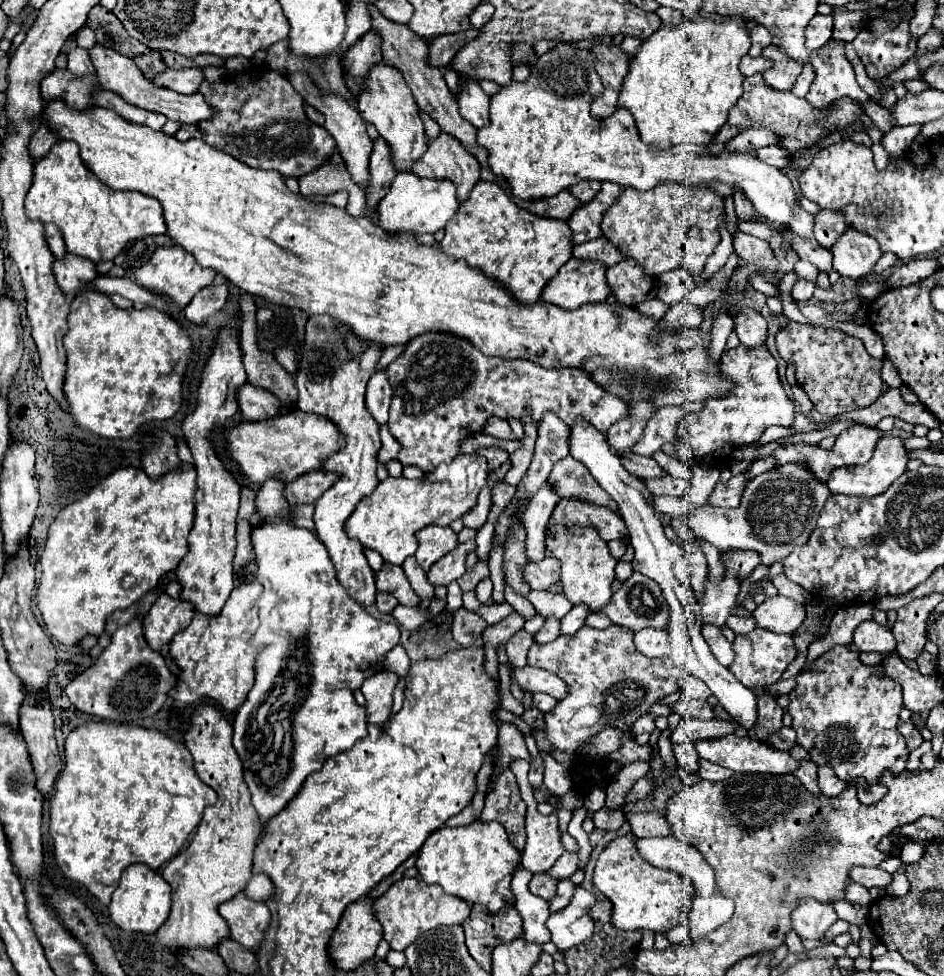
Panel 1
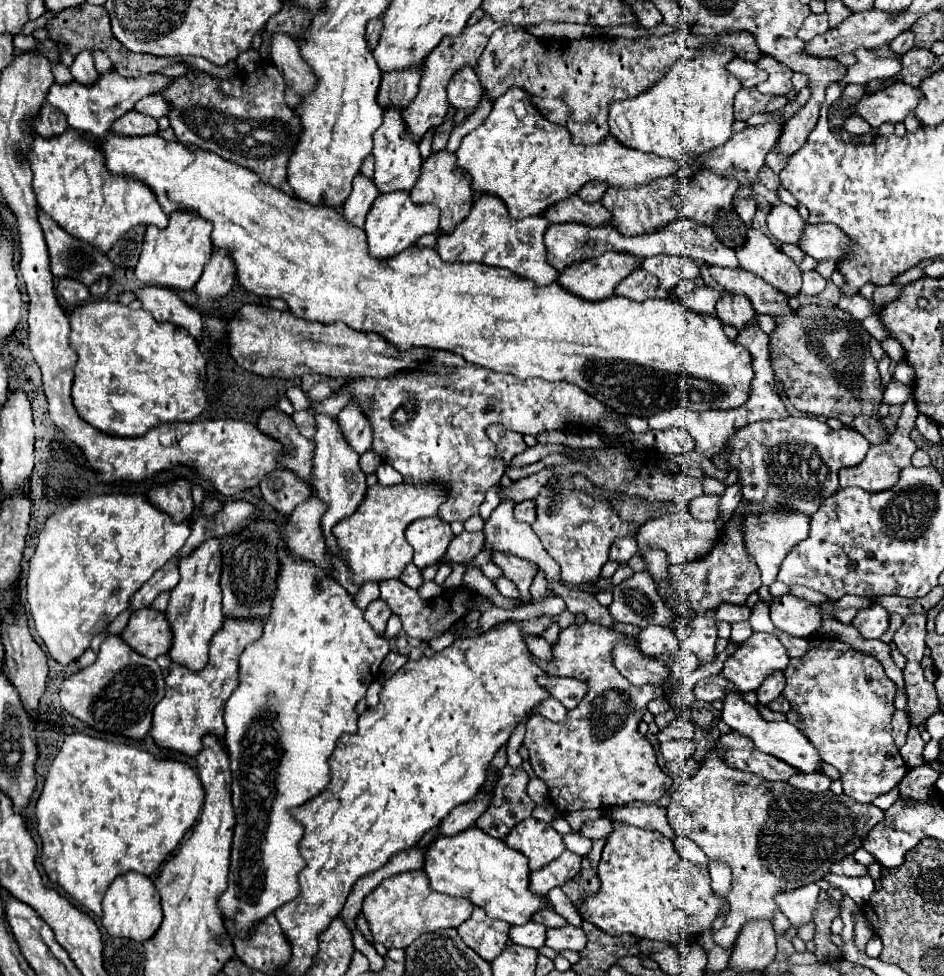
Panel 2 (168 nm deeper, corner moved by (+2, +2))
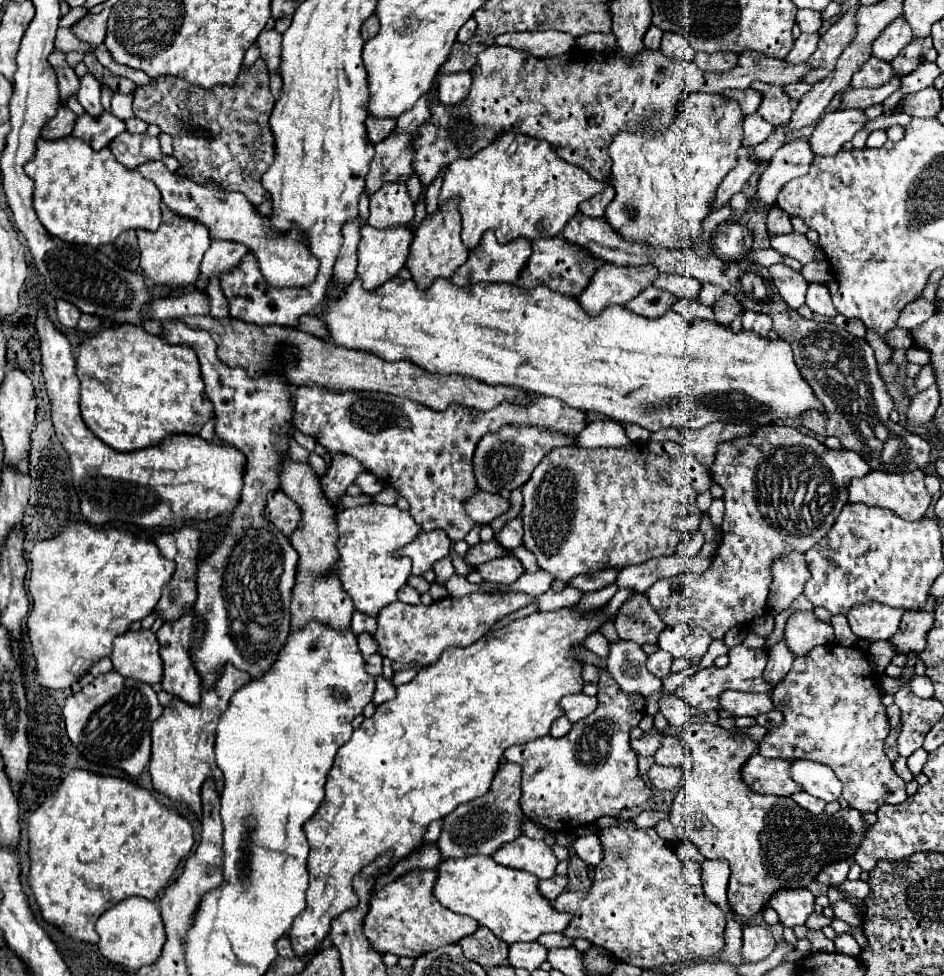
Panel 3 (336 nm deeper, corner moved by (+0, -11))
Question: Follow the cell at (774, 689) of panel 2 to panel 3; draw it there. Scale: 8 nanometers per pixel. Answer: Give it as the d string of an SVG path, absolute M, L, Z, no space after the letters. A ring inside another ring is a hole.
M778 641L776 645L772 645L768 649L768 665L766 665L766 681L770 681L772 685L776 685L778 681L782 681L784 673L790 671L790 665L794 661L794 653L788 649L786 641Z

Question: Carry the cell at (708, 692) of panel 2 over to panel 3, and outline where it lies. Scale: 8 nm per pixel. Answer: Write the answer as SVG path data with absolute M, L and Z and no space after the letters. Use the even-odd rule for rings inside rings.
M726 691L720 697L722 709L734 715L750 715L758 717L774 709L770 693L744 693L744 691Z

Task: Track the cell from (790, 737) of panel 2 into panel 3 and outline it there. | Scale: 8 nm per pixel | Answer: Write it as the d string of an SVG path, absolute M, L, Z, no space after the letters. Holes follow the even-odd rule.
M794 761L792 763L792 777L798 781L806 793L830 803L840 799L842 783L840 779L828 769L828 765L812 763L812 761Z

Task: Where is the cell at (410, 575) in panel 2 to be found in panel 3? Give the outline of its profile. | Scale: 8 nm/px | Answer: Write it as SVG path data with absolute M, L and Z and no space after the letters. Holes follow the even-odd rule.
M408 583L398 591L398 601L402 601L402 603L410 603L410 605L416 605L416 603L420 603L420 593L414 589L414 587L410 587Z

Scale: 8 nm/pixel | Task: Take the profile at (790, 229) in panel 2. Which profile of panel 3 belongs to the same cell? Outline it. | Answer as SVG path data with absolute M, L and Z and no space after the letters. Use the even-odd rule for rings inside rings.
M772 207L768 211L768 231L770 233L792 233L792 225L790 225L790 215L784 213L780 207Z

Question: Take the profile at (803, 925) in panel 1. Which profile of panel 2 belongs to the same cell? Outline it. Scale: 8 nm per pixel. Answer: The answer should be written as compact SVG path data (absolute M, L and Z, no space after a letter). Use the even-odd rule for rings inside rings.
M808 884L792 892L778 894L776 904L792 922L792 926L798 928L814 920L814 910L818 908L818 894L820 894L820 888L816 884Z

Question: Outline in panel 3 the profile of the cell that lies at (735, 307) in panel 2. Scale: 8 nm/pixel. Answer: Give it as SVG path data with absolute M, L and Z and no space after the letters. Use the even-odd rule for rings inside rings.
M724 293L724 297L720 297L716 303L714 303L714 319L722 325L728 325L736 315L740 315L744 309L742 305L734 299L734 295L730 293Z

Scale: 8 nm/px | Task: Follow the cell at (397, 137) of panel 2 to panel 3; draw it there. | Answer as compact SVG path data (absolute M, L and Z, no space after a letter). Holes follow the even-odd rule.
M406 183L382 185L374 197L370 197L370 217L368 225L374 229L406 227L414 219L414 205L408 197Z

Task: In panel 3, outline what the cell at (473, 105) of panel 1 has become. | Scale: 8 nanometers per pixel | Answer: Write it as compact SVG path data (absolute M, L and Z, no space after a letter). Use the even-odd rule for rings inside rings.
M440 73L436 97L444 105L456 105L470 91L470 73Z

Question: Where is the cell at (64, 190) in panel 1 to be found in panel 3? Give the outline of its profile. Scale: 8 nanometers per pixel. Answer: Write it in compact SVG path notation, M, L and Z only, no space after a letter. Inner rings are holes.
M72 135L56 141L40 137L36 141L36 155L24 165L24 173L34 181L34 209L38 213L40 223L52 237L58 237L62 241L100 247L104 243L114 243L114 239L128 229L140 227L154 231L160 225L162 213L158 187L150 179L144 179L138 171L122 169L122 165L114 161L114 155L108 147L94 151L88 143Z

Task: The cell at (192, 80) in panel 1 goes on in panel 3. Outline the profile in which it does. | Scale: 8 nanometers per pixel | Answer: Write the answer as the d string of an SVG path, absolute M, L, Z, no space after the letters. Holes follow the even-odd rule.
M84 113L84 115L78 117L78 125L74 127L72 135L90 143L90 147L94 151L98 151L98 149L106 147L124 129L126 129L124 121L120 121L112 113L102 113L98 119Z

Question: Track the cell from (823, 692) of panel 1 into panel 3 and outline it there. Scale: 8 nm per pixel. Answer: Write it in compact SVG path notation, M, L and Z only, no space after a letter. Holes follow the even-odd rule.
M822 645L814 647L810 653L794 659L792 669L786 677L772 689L774 707L784 715L780 727L770 729L758 747L758 753L764 757L782 757L782 759L808 759L828 765L838 779L844 783L842 797L850 807L860 813L876 813L880 805L902 803L906 801L906 783L894 773L890 759L884 753L884 737L888 733L886 707L882 705L882 693L876 687L871 676L874 670L864 651L844 647L844 645Z

